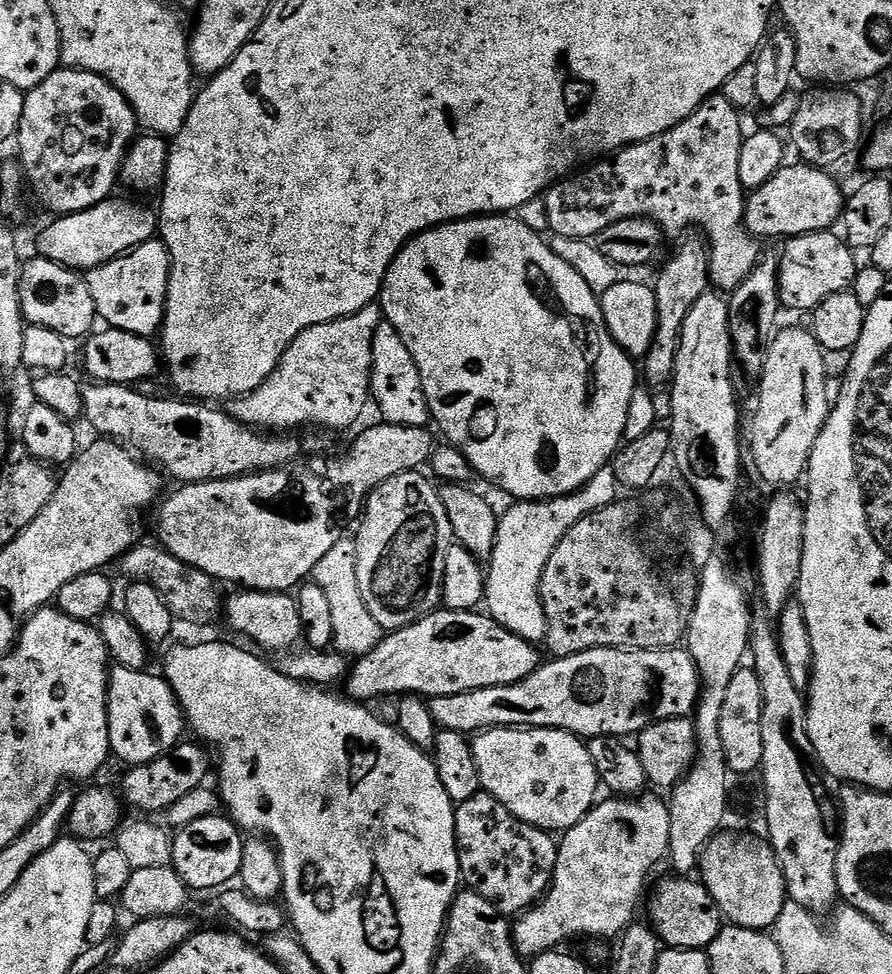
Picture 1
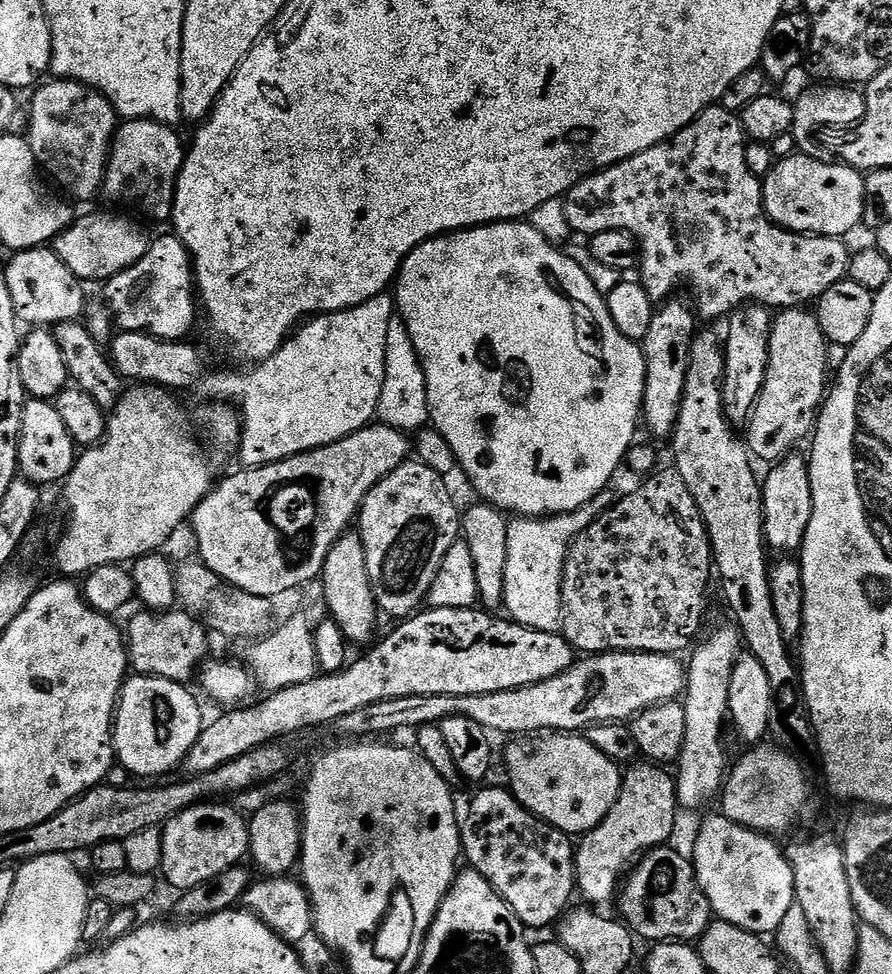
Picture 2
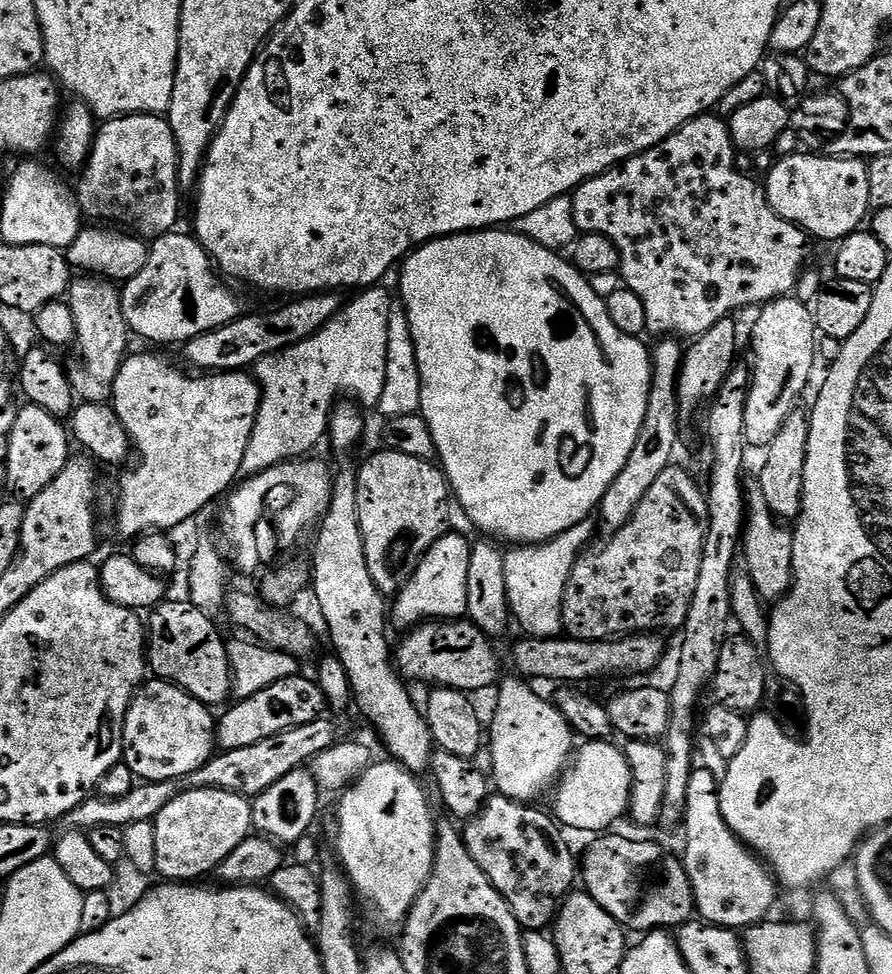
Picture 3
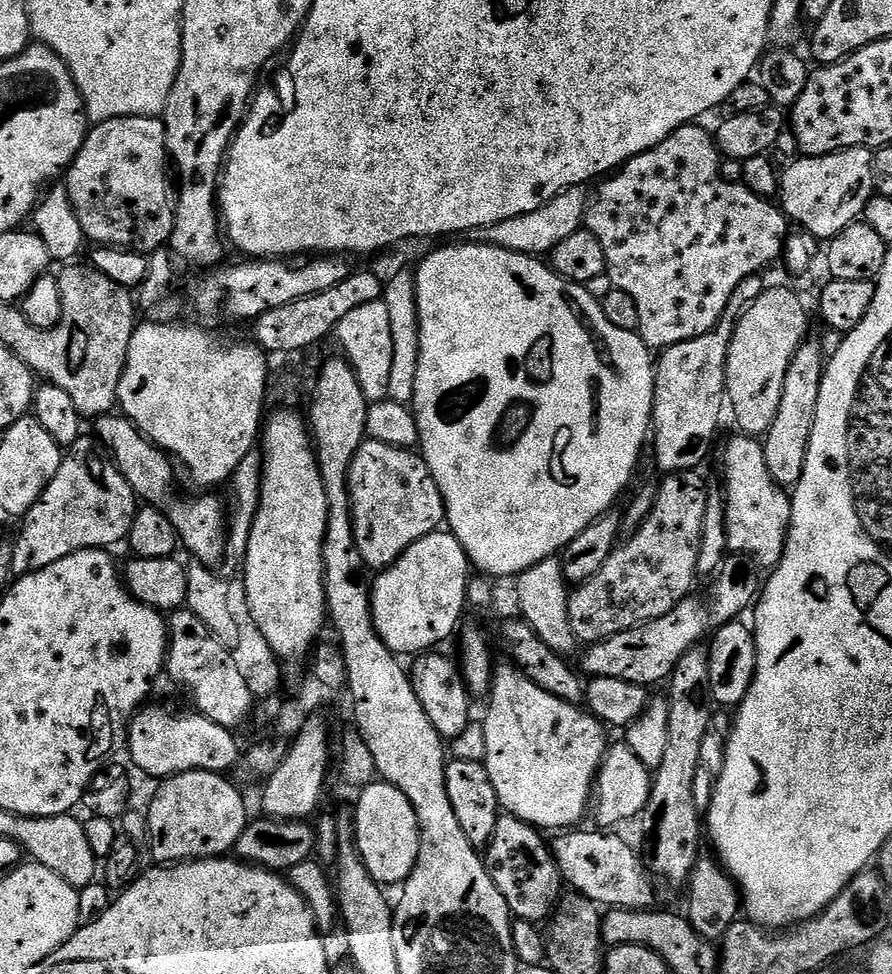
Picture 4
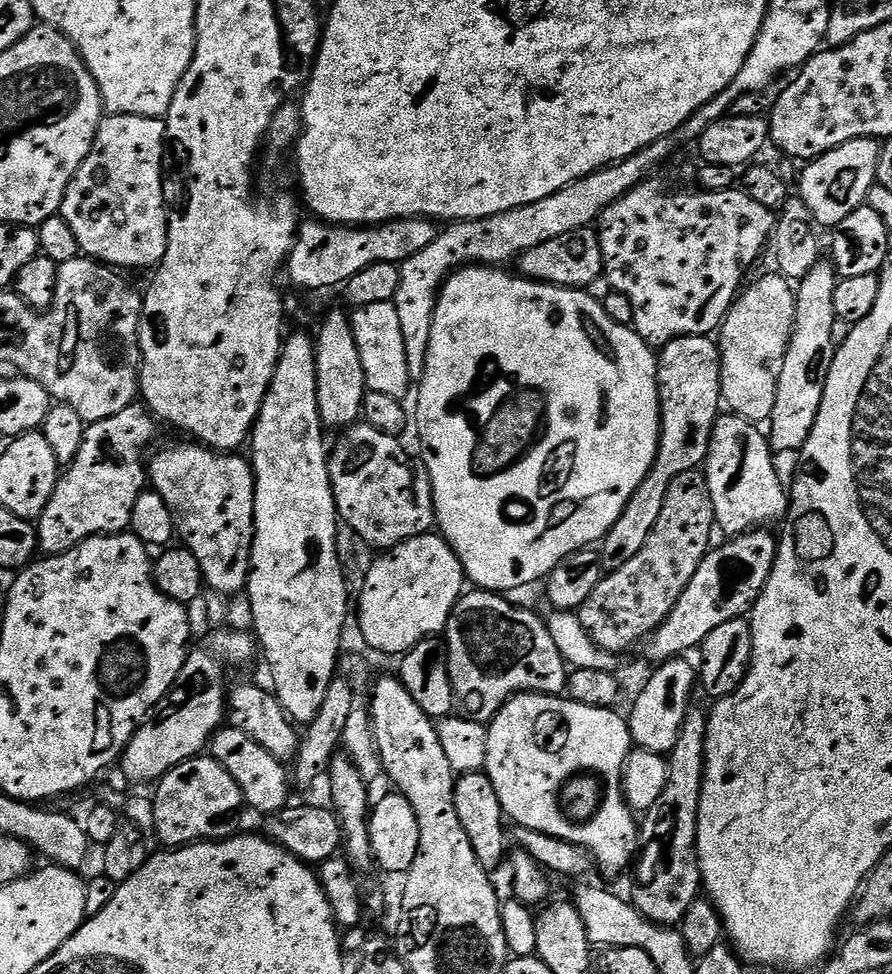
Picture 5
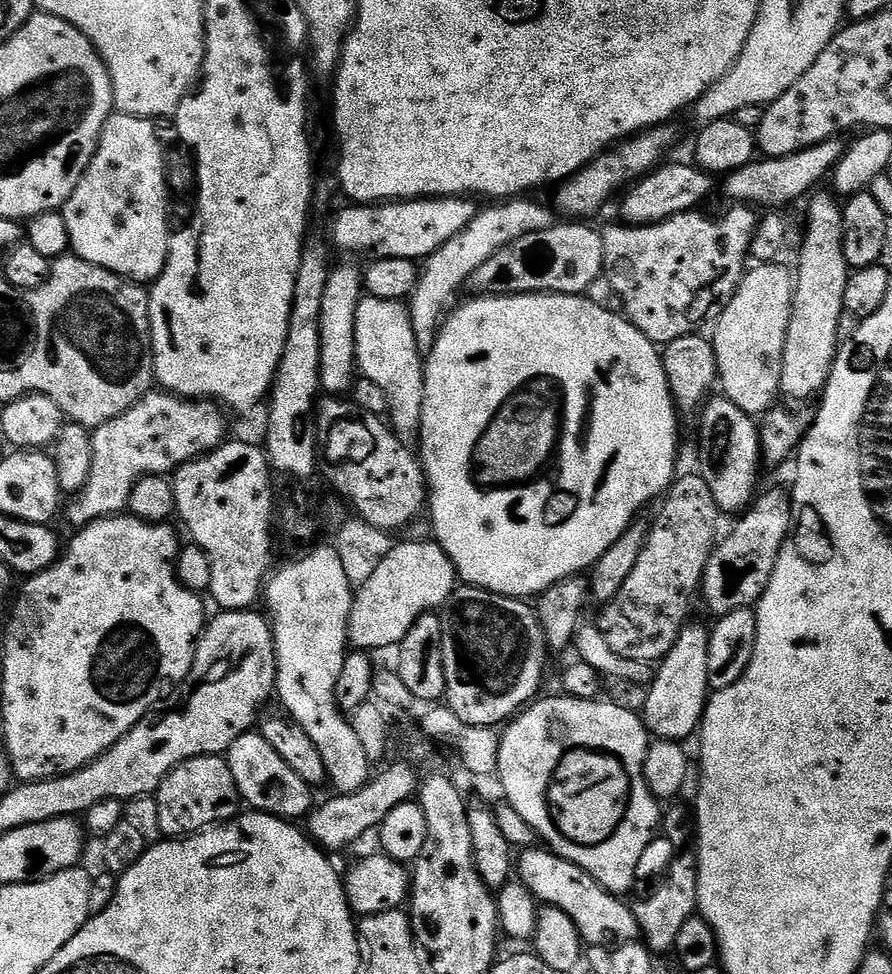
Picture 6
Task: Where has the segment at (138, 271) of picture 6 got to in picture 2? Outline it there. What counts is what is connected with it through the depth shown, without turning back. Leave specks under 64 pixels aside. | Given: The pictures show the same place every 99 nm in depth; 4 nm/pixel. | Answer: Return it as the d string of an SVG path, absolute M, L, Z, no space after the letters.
M124 120L116 129L112 138L112 150L108 154L108 165L104 175L103 195L109 196L116 204L124 208L133 208L137 217L145 216L148 220L171 221L174 194L180 167L184 165L186 155L185 141L180 141L175 127L159 124L156 120Z

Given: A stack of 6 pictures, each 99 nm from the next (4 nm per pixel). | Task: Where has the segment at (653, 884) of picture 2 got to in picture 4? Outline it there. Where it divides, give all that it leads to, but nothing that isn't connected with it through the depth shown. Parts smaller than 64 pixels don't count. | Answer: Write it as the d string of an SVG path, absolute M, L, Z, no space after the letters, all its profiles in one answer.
M568 830L565 831L563 834L557 835L560 836L555 841L554 839L551 841L550 847L552 849L553 856L556 857L556 861L558 862L558 870L560 871L560 878L561 881L565 885L568 884L573 893L580 893L581 896L585 896L586 899L592 900L597 906L603 906L605 909L611 910L613 908L639 908L641 910L648 910L653 907L652 904L656 900L656 888L652 883L654 883L653 877L650 875L649 869L646 867L645 861L642 859L640 860L640 856L638 853L635 852L634 849L631 848L630 845L627 844L626 841L623 840L620 836L612 836L616 834L609 834L607 831L604 830L595 830L596 832L580 832L584 830Z

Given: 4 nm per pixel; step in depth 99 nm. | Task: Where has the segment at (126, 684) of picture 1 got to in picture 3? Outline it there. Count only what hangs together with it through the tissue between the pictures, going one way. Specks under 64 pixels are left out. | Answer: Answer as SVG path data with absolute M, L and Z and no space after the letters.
M149 679L140 685L132 698L132 705L124 719L122 739L124 741L123 763L137 776L140 782L162 782L180 780L186 774L194 774L207 760L212 759L217 751L216 720L211 716L209 705L196 700L188 692L182 691L176 684L164 680Z

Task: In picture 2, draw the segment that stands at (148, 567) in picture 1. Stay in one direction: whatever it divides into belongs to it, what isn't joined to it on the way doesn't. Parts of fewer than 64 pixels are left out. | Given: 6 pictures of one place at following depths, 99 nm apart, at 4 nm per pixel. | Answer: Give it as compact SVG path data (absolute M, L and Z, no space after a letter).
M198 560L178 564L174 571L176 598L179 607L194 617L207 631L214 634L216 632L234 640L246 640L245 642L262 639L273 631L274 610L276 614L276 608L275 605L273 608L273 601L269 597L250 594L248 591L225 582L220 575L214 574L203 562Z

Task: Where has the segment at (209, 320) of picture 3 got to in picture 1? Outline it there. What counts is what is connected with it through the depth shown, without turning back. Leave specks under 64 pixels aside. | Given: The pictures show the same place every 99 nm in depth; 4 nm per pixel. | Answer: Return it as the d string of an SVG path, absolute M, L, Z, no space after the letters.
M159 238L147 240L142 246L119 256L117 260L91 269L86 279L90 286L90 295L94 297L97 317L109 328L155 337L155 332L157 335L164 327L169 271L168 248Z

